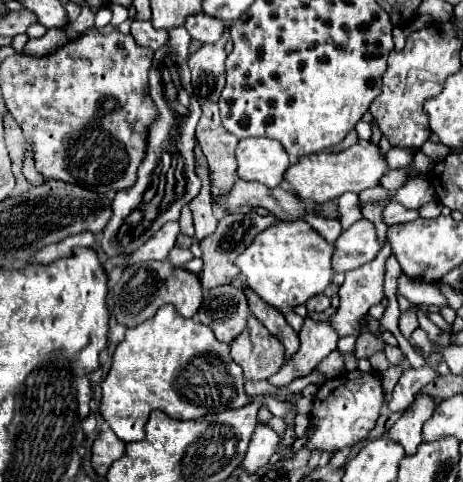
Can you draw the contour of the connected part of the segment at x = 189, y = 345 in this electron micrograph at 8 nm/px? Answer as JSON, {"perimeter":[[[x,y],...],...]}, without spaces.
{"perimeter":[[[164,305],[152,319],[128,329],[124,341],[116,347],[112,369],[102,383],[100,413],[104,415],[110,429],[128,443],[144,439],[144,427],[148,423],[148,415],[154,409],[160,409],[174,419],[198,419],[210,413],[222,413],[226,409],[250,405],[256,399],[258,397],[246,395],[242,369],[236,365],[236,361],[232,361],[230,347],[222,341],[216,341],[212,329],[206,325],[198,323],[196,319],[180,317],[172,305]]]}

